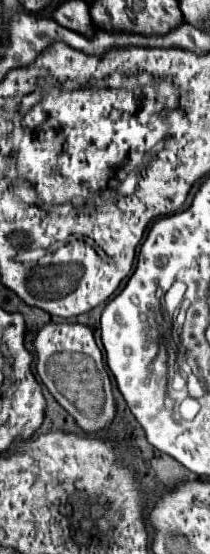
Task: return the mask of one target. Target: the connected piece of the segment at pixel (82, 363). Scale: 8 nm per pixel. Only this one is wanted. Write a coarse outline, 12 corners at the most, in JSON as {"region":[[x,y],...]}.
{"region":[[83,324],[35,336],[37,374],[89,434],[109,428],[115,398]]}

